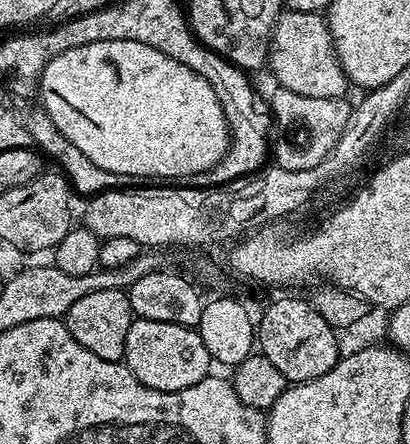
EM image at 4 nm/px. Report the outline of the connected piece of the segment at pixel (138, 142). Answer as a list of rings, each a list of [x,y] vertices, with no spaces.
[[[111,39],[110,41],[94,41],[90,45],[81,45],[74,49],[69,49],[64,53],[58,53],[48,64],[45,65],[41,73],[38,100],[44,106],[47,122],[58,125],[58,133],[66,137],[98,169],[110,169],[110,173],[122,173],[139,177],[139,175],[149,175],[152,181],[188,181],[193,175],[209,171],[228,151],[230,142],[230,132],[228,129],[228,116],[226,107],[220,104],[217,88],[211,87],[206,80],[198,73],[194,73],[186,65],[174,61],[174,57],[166,57],[166,53],[158,53],[158,49],[150,49],[150,45],[142,45],[142,41],[122,41],[121,39]]]

